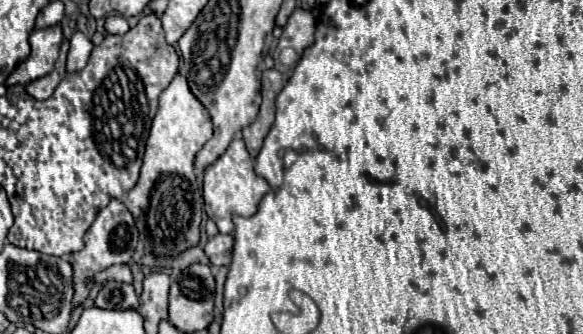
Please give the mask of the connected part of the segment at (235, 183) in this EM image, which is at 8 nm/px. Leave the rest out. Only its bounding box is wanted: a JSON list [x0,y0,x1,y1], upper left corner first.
[203,137,269,233]

